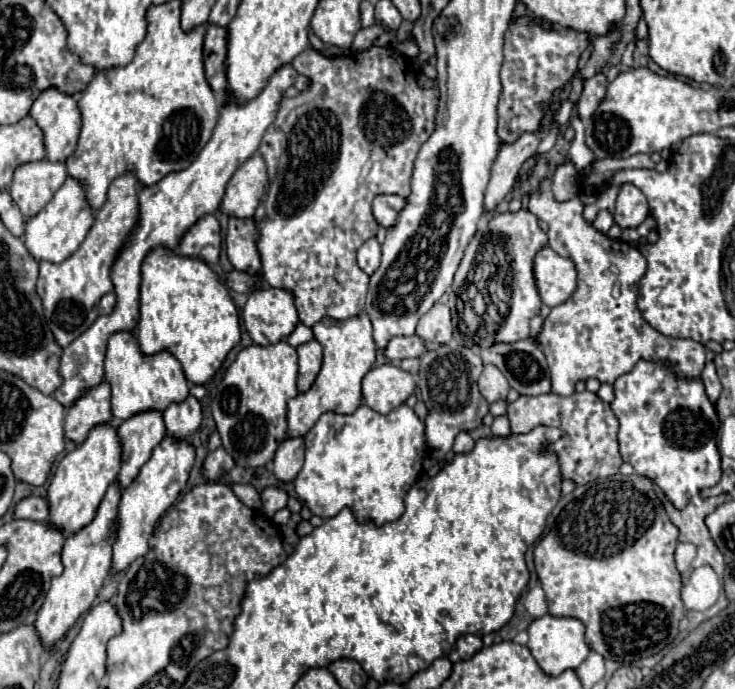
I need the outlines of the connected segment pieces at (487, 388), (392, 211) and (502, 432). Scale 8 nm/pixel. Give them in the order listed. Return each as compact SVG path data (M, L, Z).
M492 364L484 366L484 370L480 374L480 380L478 380L478 388L480 388L480 394L490 404L498 402L498 400L504 400L508 396L508 390L510 390L508 380L504 378L504 374Z
M380 194L374 198L374 204L372 204L374 218L384 228L390 228L396 224L396 216L402 208L404 208L404 198L400 198L398 194Z
M506 414L494 419L491 431L494 436L506 436L506 434L510 432L510 426L508 426L508 418Z

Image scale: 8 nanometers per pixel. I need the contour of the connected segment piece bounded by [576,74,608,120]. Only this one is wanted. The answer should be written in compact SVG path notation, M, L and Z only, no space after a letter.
M596 74L584 82L584 90L580 94L580 100L576 102L576 112L582 120L586 120L584 116L592 116L596 106L604 100L606 84L608 84L608 80L604 74Z

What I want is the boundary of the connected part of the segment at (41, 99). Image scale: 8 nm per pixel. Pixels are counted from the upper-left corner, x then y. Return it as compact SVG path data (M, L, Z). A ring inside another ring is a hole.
M50 86L34 100L30 116L44 132L46 158L52 162L66 162L66 158L76 150L82 126L78 100Z

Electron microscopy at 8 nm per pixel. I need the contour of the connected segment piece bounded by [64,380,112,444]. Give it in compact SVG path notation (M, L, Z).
M102 380L98 386L88 388L68 410L64 420L64 432L68 440L84 442L88 432L102 422L112 420L110 410L110 386Z

